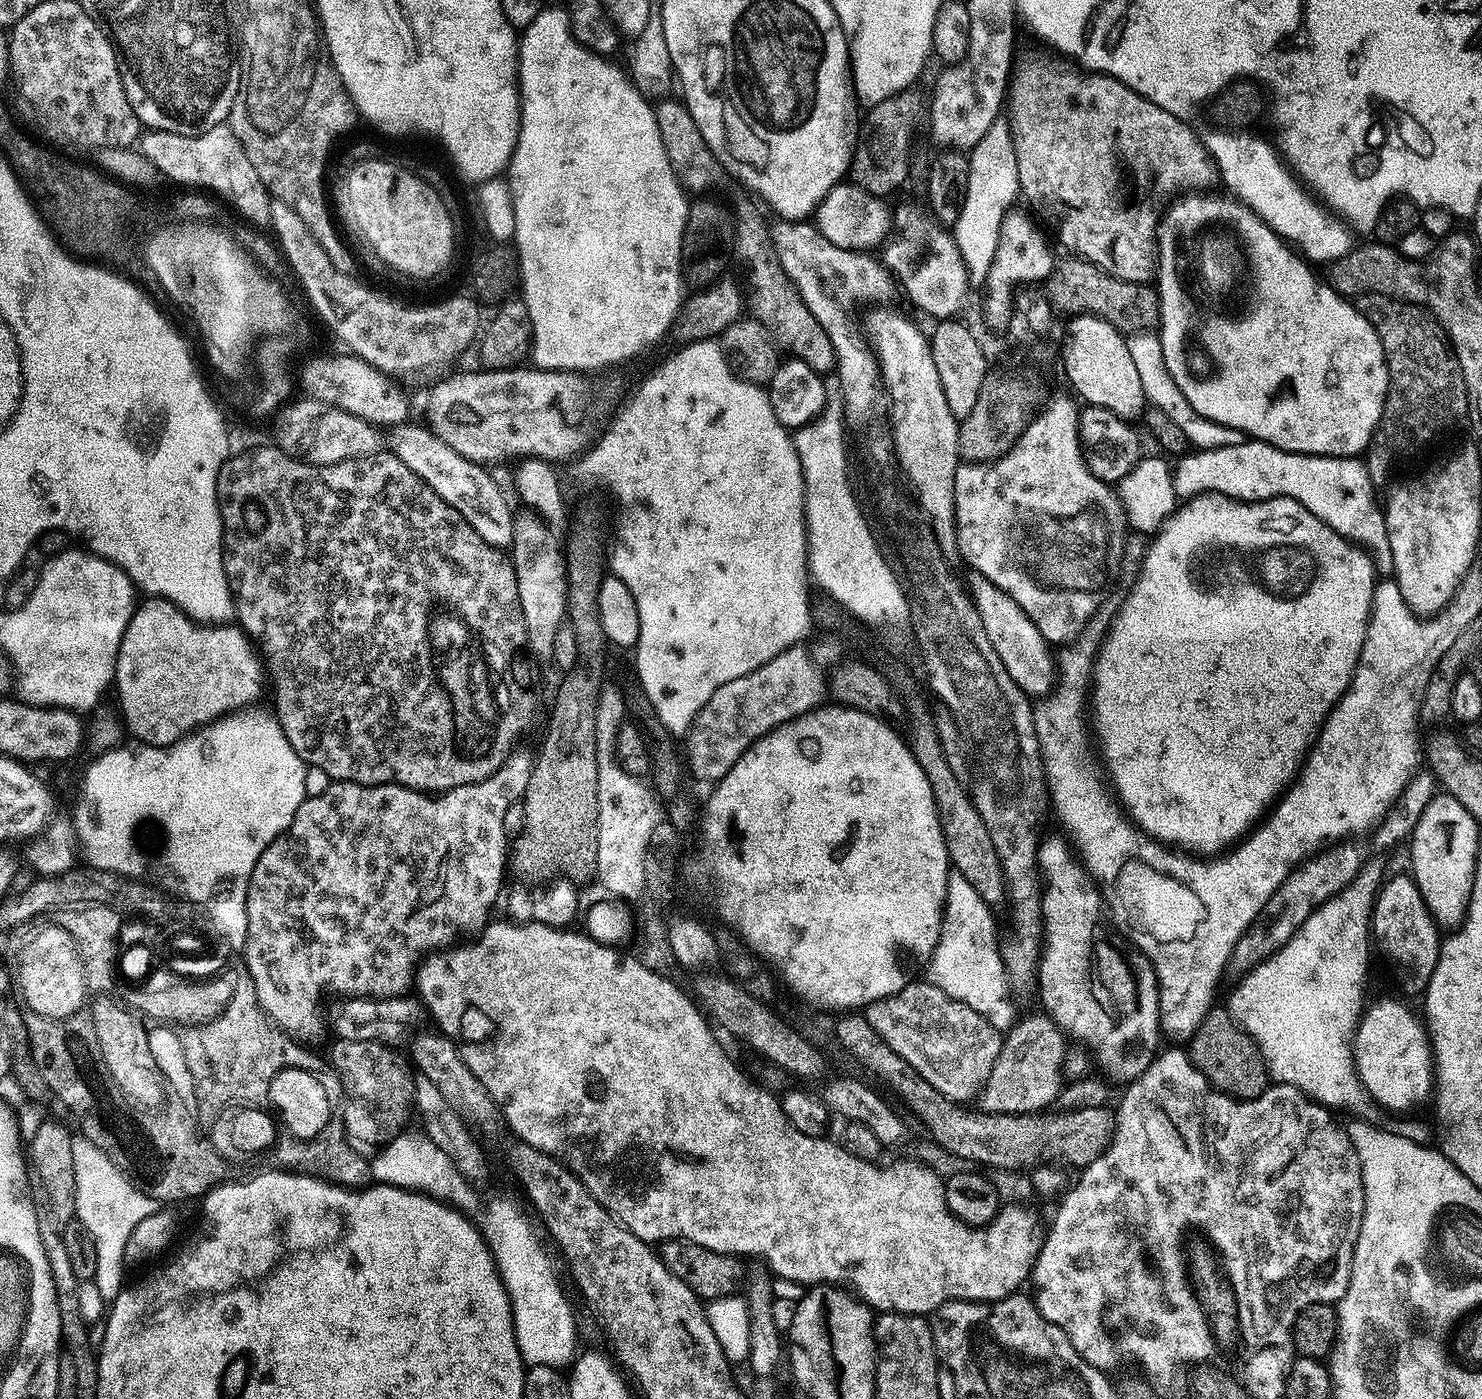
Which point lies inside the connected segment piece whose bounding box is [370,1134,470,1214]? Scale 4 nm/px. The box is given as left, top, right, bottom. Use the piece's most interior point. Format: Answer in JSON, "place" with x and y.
{"place":[415,1163]}

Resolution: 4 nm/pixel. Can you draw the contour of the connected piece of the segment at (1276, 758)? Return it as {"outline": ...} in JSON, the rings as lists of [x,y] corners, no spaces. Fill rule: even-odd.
{"outline":[[[1202,492],[1181,503],[1161,524],[1159,532],[1151,537],[1144,561],[1135,576],[1132,589],[1128,596],[1126,592],[1123,597],[1120,610],[1108,628],[1108,635],[1096,652],[1094,679],[1090,684],[1090,708],[1096,711],[1096,740],[1100,743],[1100,756],[1116,787],[1114,796],[1119,807],[1140,831],[1181,853],[1212,858],[1241,843],[1297,779],[1325,720],[1344,696],[1356,673],[1368,617],[1372,614],[1378,573],[1372,567],[1372,557],[1363,548],[1338,535],[1297,500],[1277,496],[1274,500],[1246,501],[1223,496],[1221,492]]]}

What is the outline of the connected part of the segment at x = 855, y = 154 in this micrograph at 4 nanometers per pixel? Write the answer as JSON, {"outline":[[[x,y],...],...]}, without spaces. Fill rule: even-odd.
{"outline":[[[901,94],[886,98],[880,104],[871,105],[867,109],[868,117],[863,117],[858,128],[856,138],[856,149],[852,151],[852,167],[850,169],[851,183],[857,184],[859,188],[865,188],[874,196],[888,198],[895,188],[904,184],[908,176],[908,146],[912,142],[912,119],[916,116],[916,100],[912,94]]]}

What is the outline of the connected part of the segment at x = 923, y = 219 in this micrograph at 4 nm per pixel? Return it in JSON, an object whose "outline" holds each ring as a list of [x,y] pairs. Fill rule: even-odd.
{"outline":[[[912,204],[895,209],[894,235],[883,245],[882,263],[926,315],[944,321],[957,315],[955,312],[964,304],[964,295],[970,292],[968,271],[955,235],[937,224],[931,215],[921,212]]]}

